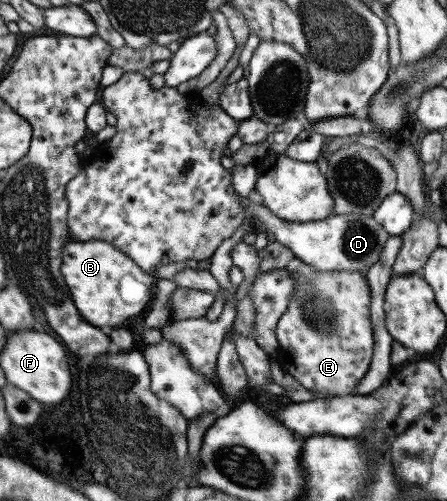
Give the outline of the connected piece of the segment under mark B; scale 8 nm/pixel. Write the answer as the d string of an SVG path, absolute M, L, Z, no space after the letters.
M105 241L67 245L67 253L63 255L63 275L85 321L105 330L122 327L129 317L143 313L155 295L153 287L156 287L156 279L153 274L147 273L126 253Z

